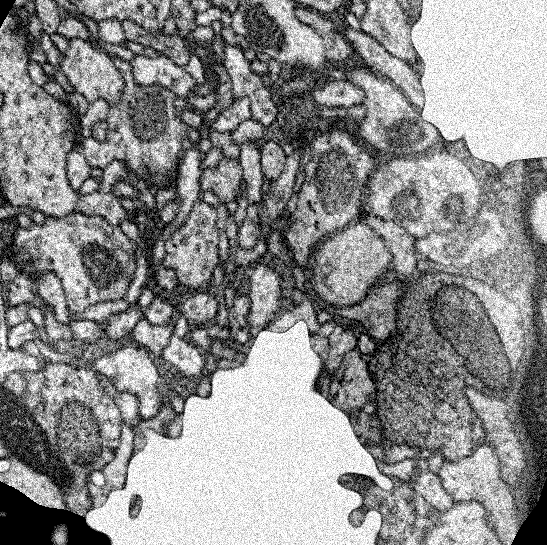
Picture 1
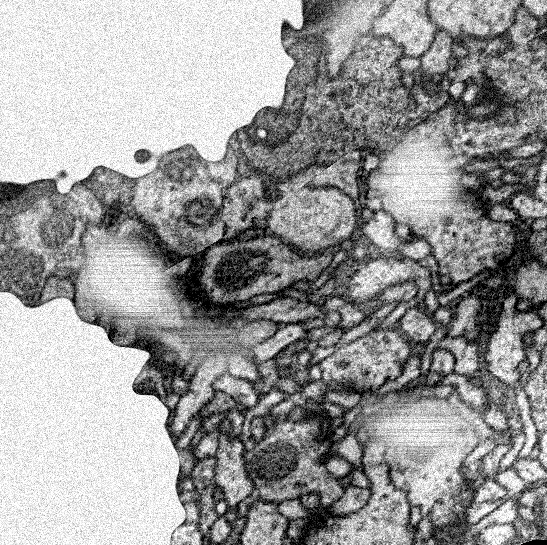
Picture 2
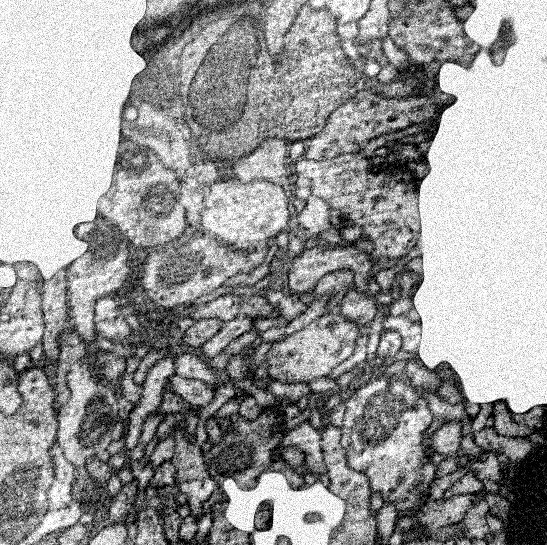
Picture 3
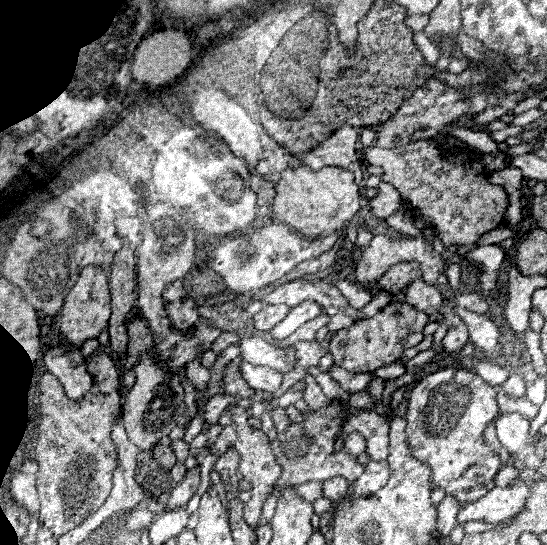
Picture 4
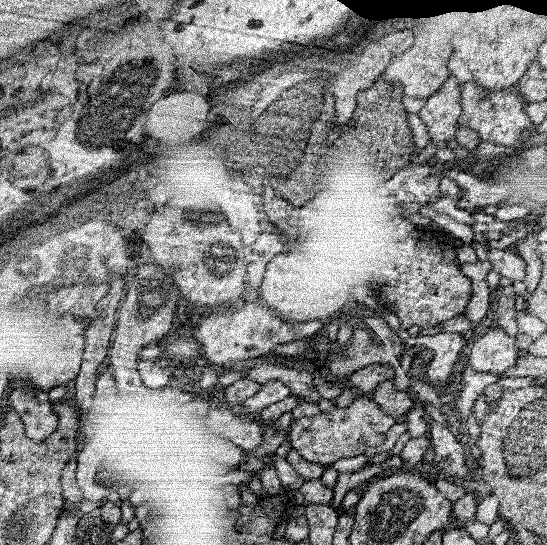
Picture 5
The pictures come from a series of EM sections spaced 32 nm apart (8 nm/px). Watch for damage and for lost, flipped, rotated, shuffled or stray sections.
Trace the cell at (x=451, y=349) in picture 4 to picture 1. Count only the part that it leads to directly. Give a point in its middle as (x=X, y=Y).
(x=158, y=312)

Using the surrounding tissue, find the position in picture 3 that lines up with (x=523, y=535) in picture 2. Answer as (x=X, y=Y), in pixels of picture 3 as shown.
(x=487, y=504)

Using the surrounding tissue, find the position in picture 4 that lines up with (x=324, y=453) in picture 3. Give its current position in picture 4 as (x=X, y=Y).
(x=389, y=442)

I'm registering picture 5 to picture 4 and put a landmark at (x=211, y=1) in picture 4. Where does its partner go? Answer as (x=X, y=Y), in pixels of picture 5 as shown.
(x=216, y=45)

